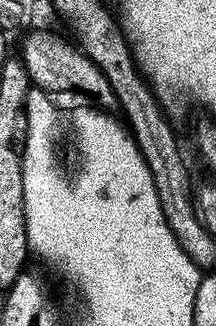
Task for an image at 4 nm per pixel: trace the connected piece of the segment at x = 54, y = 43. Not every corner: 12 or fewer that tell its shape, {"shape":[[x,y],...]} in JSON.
{"shape":[[48,30],[25,36],[33,87],[52,96],[116,93],[83,50]]}

